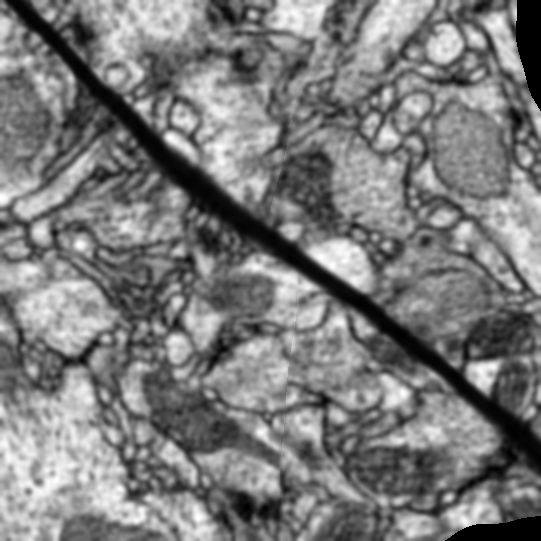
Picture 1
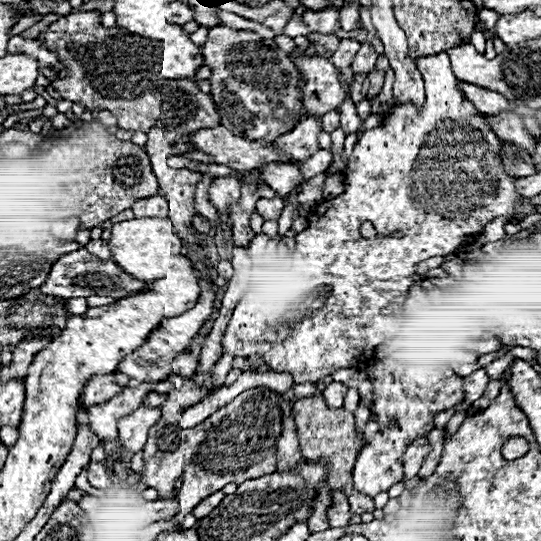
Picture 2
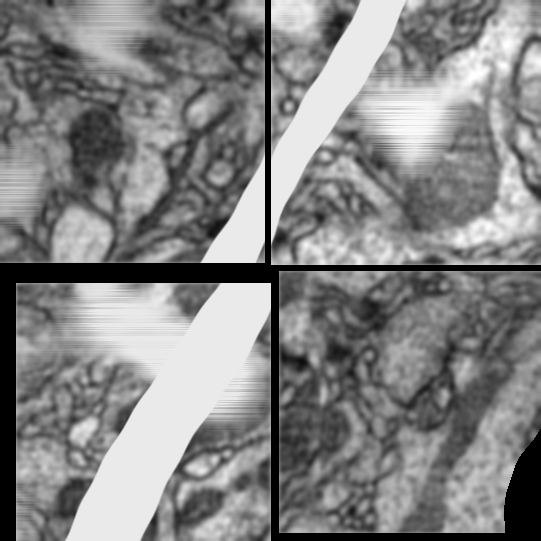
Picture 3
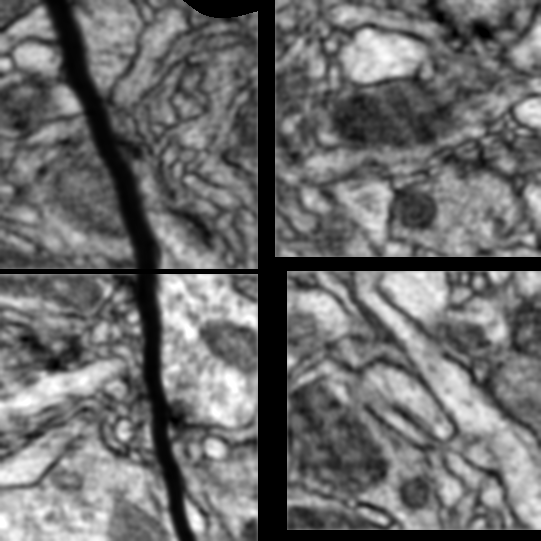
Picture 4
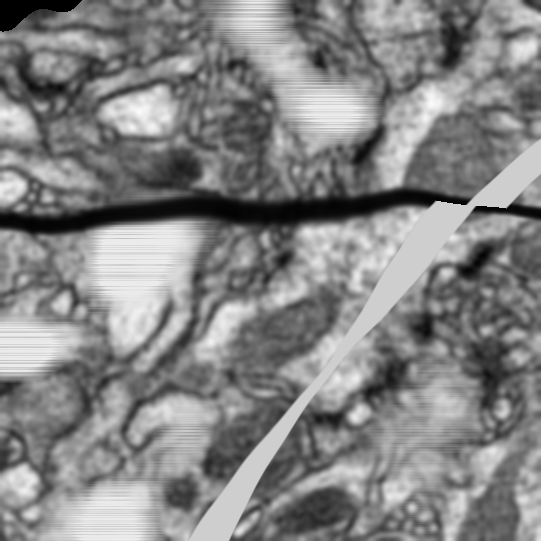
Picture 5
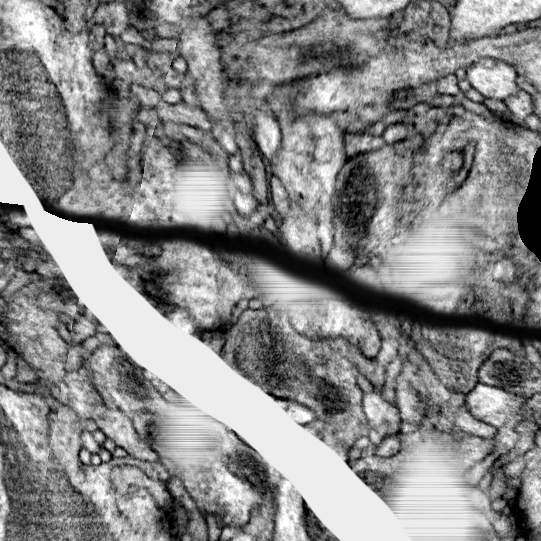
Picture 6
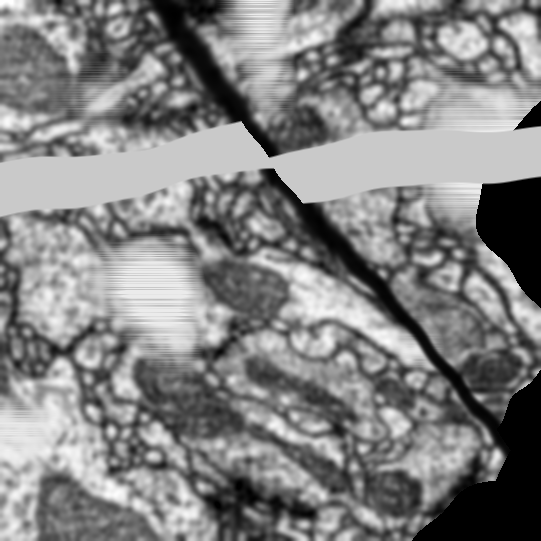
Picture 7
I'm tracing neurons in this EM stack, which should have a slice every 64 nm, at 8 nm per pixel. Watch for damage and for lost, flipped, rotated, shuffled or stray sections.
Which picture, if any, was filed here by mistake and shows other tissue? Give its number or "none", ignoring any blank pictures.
none

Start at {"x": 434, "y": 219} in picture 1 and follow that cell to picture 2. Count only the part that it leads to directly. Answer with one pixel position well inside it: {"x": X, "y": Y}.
{"x": 64, "y": 229}

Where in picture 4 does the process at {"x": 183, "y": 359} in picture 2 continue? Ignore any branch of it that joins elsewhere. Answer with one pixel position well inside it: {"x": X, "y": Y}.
{"x": 402, "y": 360}

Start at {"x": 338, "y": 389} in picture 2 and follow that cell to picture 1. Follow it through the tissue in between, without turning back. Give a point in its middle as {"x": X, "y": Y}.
{"x": 180, "y": 347}

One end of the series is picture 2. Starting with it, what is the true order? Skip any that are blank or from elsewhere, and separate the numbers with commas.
2, 4, 5, 6, 3, 7, 1

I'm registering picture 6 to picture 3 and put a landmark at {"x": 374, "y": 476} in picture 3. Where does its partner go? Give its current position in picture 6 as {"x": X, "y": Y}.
{"x": 79, "y": 409}

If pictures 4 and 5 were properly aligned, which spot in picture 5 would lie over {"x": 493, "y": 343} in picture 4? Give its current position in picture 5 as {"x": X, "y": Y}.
{"x": 73, "y": 364}

